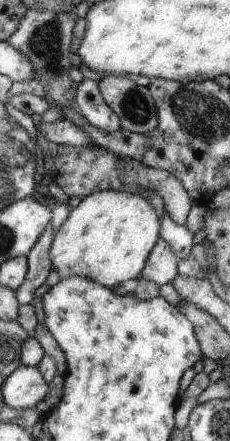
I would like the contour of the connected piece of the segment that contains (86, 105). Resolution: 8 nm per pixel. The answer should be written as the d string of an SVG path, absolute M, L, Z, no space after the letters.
M87 77L79 79L75 100L82 117L88 124L102 129L104 133L120 133L122 131L120 119L102 99L98 91L98 82Z

